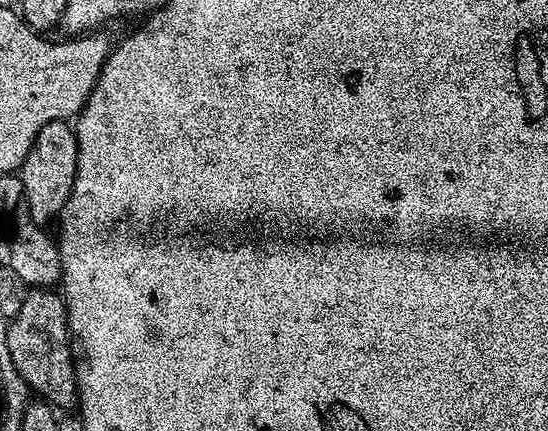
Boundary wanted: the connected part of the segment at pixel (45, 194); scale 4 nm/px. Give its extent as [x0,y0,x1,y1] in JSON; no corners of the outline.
[19,120,77,225]

